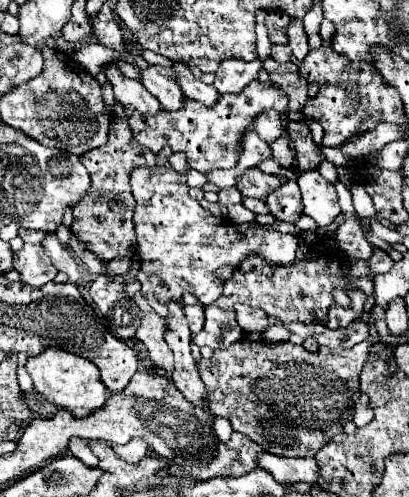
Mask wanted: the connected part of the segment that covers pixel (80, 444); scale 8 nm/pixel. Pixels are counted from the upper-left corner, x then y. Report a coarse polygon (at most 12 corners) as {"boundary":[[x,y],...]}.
{"boundary":[[74,437],[68,451],[88,467],[98,467],[88,441]]}

